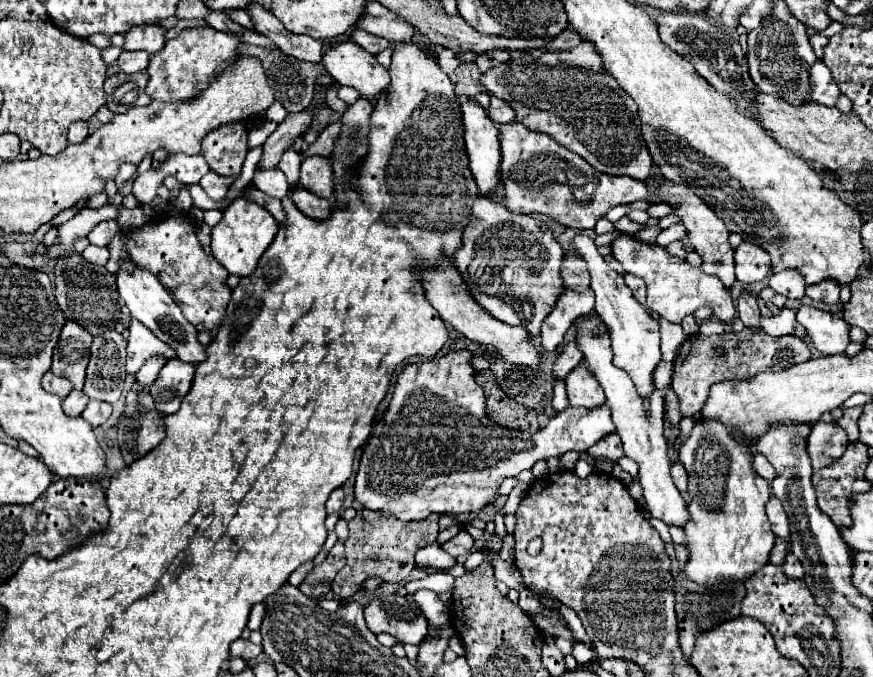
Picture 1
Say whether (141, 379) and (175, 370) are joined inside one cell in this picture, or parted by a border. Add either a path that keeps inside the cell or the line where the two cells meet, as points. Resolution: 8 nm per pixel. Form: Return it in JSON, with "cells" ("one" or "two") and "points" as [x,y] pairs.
{"cells":"two","points":[[149,391],[149,389],[152,387],[152,384],[156,381],[156,378],[158,378],[160,370],[162,370],[164,364],[166,364],[167,361]]}

